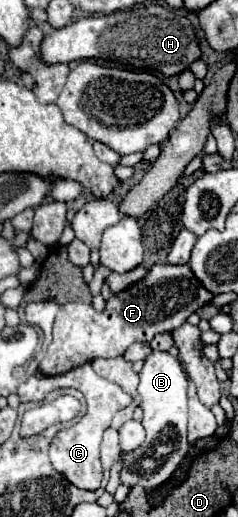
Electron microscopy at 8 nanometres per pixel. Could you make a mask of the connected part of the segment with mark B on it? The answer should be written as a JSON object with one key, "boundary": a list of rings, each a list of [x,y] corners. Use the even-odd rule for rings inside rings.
{"boundary":[[[153,351],[151,355],[145,357],[145,365],[143,365],[139,377],[141,377],[139,395],[141,395],[141,409],[143,409],[143,427],[147,431],[147,439],[137,451],[133,451],[125,457],[121,483],[129,485],[129,487],[141,485],[141,487],[153,489],[171,477],[171,473],[177,469],[177,465],[183,461],[183,457],[189,451],[189,443],[187,443],[187,377],[179,365],[179,361],[163,351]]]}

